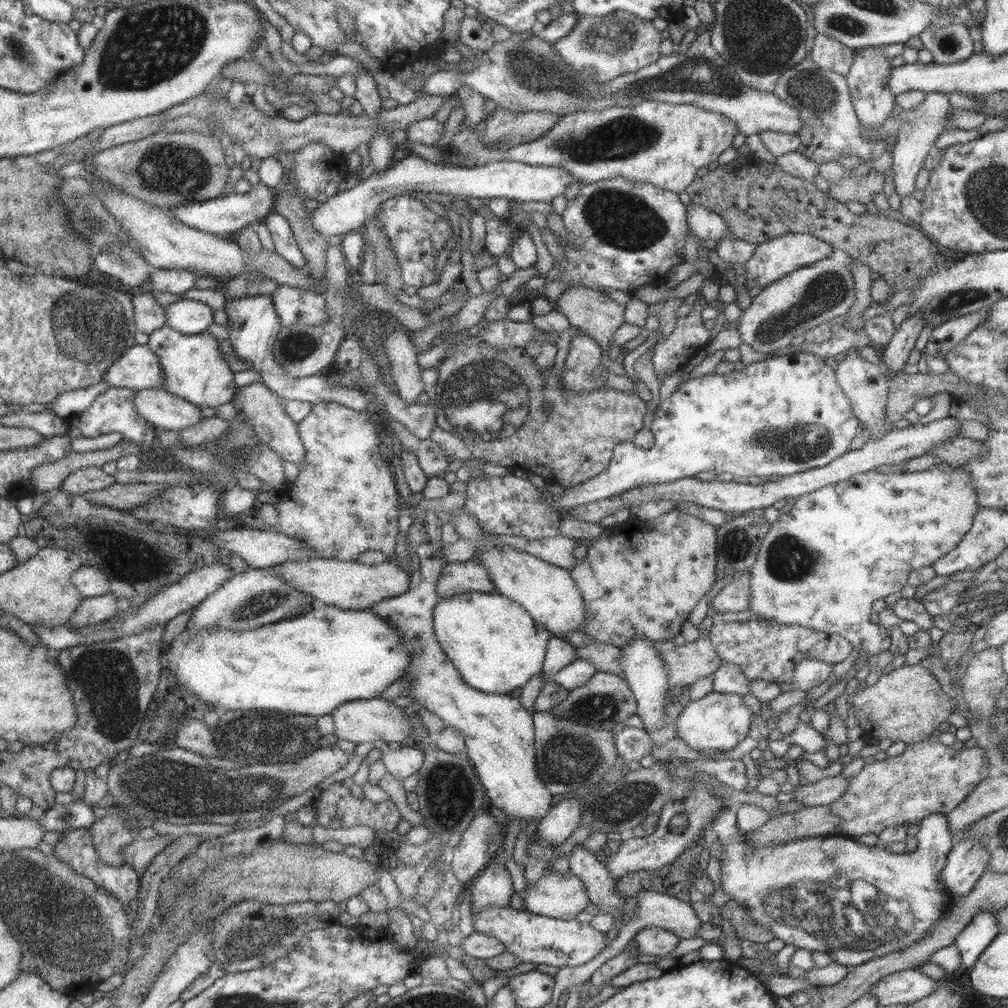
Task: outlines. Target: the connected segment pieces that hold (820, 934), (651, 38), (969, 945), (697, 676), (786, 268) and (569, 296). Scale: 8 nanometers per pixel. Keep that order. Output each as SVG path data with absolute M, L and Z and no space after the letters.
M724 808L717 816L711 820L711 828L716 833L716 838L724 846L722 852L722 860L720 862L722 890L725 894L730 896L730 899L736 900L743 908L749 912L749 918L755 923L768 928L774 938L780 938L784 944L794 944L796 948L809 949L811 951L828 952L832 960L847 967L859 966L872 958L901 950L906 946L911 946L924 936L930 928L934 925L937 918L945 913L945 909L950 902L949 893L946 886L943 886L940 879L940 872L946 865L947 853L952 847L952 834L948 829L948 819L945 814L936 812L935 814L928 814L918 823L918 833L916 834L917 844L912 852L896 854L886 850L885 847L876 845L866 846L862 842L858 842L856 838L850 838L847 835L827 835L825 837L802 838L801 840L794 840L793 842L785 842L783 844L770 844L763 848L752 848L744 842L744 835L737 830L736 824L738 822L737 810L733 808Z
M624 10L613 12L605 17L590 17L576 15L576 23L573 28L559 40L553 43L558 56L570 68L580 70L592 70L594 81L604 83L620 74L635 72L659 57L659 42L661 34L652 25L652 21L639 18Z
M983 910L977 912L971 922L961 929L955 937L954 945L959 950L961 970L973 966L977 957L986 949L986 946L1000 932L999 925L995 922L993 913Z
M707 638L675 646L673 650L664 647L659 651L659 656L665 666L669 680L667 690L670 691L673 686L683 687L712 676L721 664Z
M788 233L762 242L756 245L753 254L742 264L743 268L745 268L745 288L747 290L752 288L761 290L800 266L817 262L820 258L829 257L833 250L832 246L807 234Z
M569 288L553 303L567 317L569 324L579 327L603 352L607 350L614 330L623 323L624 306L598 290Z

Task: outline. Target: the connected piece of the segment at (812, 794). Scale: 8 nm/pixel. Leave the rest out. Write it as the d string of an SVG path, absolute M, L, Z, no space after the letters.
M833 776L833 778L821 778L817 782L807 783L791 791L795 799L803 806L823 806L829 805L837 800L849 787L849 778L843 776Z

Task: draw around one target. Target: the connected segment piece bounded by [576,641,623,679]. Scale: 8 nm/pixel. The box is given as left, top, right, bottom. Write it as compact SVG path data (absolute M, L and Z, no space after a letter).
M590 641L589 644L576 648L577 657L589 662L596 671L607 672L623 678L623 671L619 667L621 651L619 647L607 645L598 641Z

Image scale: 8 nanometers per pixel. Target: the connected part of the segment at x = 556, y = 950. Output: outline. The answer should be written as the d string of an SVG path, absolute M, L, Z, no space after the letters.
M487 907L477 915L471 914L474 930L496 938L505 947L505 951L514 954L520 962L547 964L557 968L577 966L595 958L608 941L605 933L595 930L589 923L577 920L560 920L547 918L527 911L516 911L508 908Z

